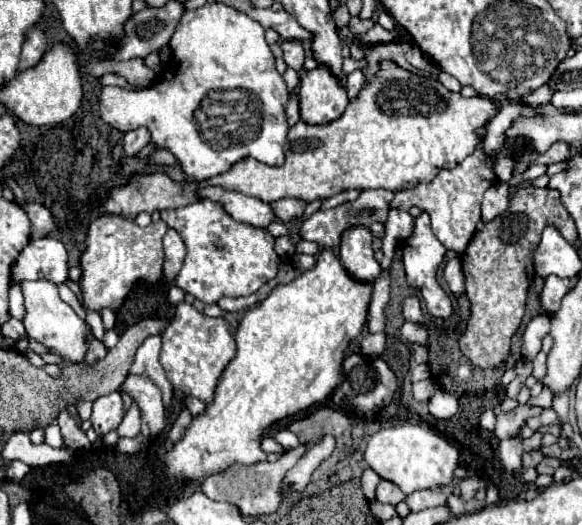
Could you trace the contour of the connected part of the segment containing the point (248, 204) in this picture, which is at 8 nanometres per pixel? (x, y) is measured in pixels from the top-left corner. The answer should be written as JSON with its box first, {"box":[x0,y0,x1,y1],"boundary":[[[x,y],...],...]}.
{"box":[197,185,275,229],"boundary":[[[207,185],[197,193],[197,197],[221,203],[223,209],[227,209],[227,213],[231,217],[235,217],[235,221],[243,221],[243,223],[253,225],[253,227],[265,229],[275,219],[269,203],[259,201],[255,197],[247,197],[247,195],[237,193],[237,191],[227,191],[223,187]]]}

